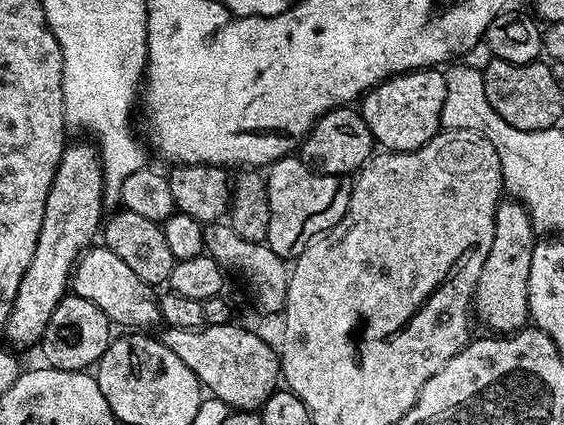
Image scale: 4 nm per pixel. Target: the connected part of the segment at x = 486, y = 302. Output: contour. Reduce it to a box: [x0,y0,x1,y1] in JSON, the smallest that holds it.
[475,201,535,333]

